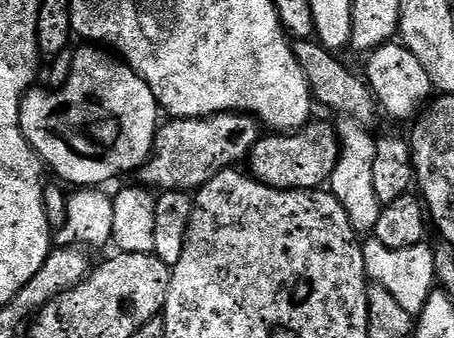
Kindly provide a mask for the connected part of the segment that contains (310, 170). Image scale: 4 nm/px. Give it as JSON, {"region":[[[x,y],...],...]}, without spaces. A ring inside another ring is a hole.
{"region":[[[311,121],[293,133],[266,133],[252,145],[249,174],[277,191],[313,191],[329,184],[338,164],[338,132],[335,124]]]}

